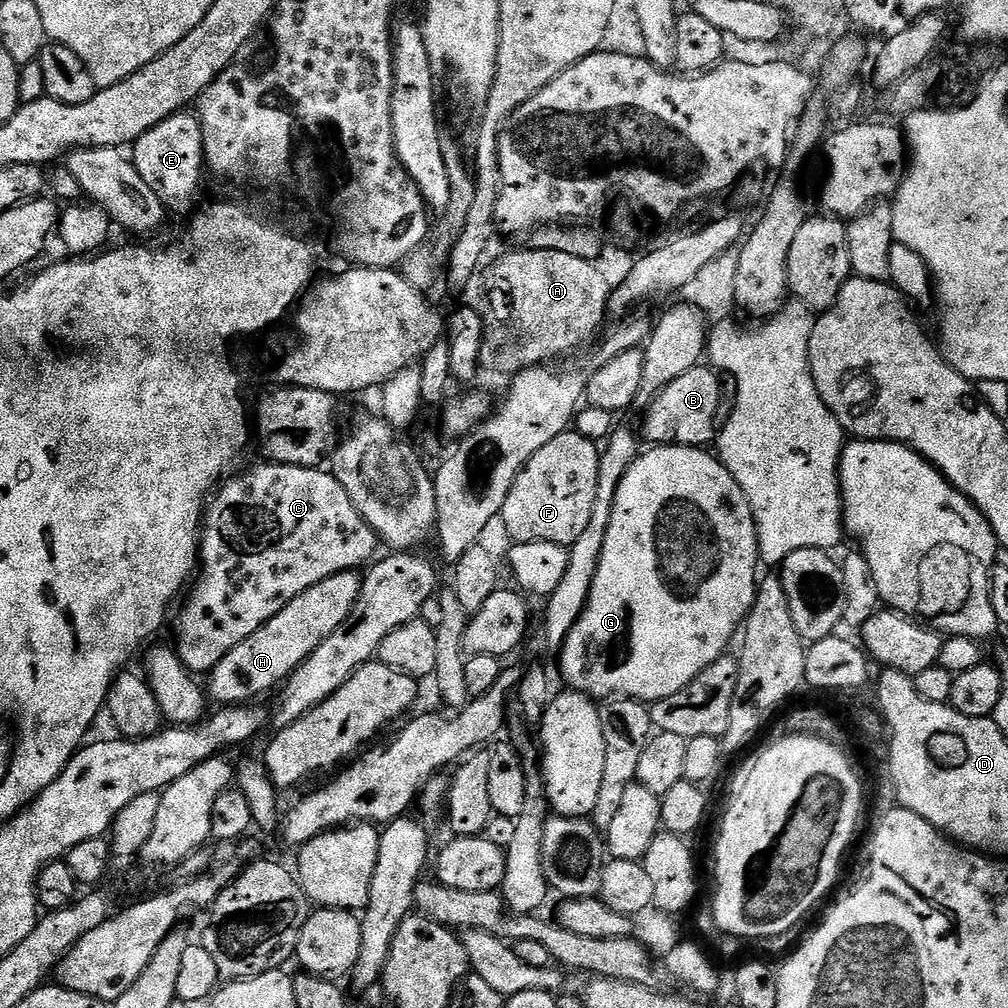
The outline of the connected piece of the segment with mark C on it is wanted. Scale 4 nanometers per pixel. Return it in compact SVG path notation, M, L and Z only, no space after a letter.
M263 463L241 476L229 475L215 489L204 510L200 525L198 571L191 585L192 593L190 588L183 597L184 605L183 600L179 605L180 617L176 620L174 641L180 661L193 674L211 673L230 654L230 650L234 650L234 646L250 638L250 634L270 622L278 610L310 586L334 574L363 569L377 555L376 531L365 522L362 514L358 514L358 510L354 510L350 494L342 490L342 482L338 482L331 471L293 464Z

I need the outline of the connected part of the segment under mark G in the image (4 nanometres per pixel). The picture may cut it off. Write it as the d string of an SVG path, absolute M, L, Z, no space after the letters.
M677 444L652 446L641 451L634 463L626 470L614 494L610 526L606 530L606 542L602 546L602 558L598 562L598 574L594 574L594 586L590 590L588 601L578 622L574 622L574 630L570 630L563 648L558 653L560 672L564 675L565 682L568 683L565 685L571 691L583 692L584 695L600 702L612 697L628 697L630 700L655 702L662 698L670 698L670 694L678 694L678 690L690 686L690 682L694 682L694 678L698 678L702 670L706 670L729 651L728 643L735 636L737 639L756 597L758 587L756 567L761 567L761 564L758 534L750 510L750 502L742 486L738 486L730 470L726 470L726 466L719 458L711 451L702 448L683 448Z

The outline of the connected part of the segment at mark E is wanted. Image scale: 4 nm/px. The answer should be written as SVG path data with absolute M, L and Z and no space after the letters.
M181 110L152 127L133 144L130 159L141 178L155 192L169 213L189 215L195 211L206 166L200 119L195 113Z

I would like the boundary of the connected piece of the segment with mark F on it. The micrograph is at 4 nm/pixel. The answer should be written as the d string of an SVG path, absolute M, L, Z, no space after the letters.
M569 430L558 434L558 438L546 442L546 446L542 446L542 450L538 450L538 454L526 462L502 506L499 519L509 519L509 526L520 531L519 542L554 542L570 546L582 535L582 530L586 530L590 514L594 514L594 498L598 498L600 454L597 441L586 438L581 432Z

